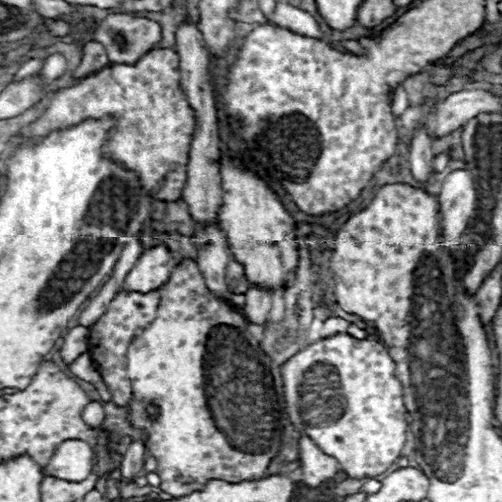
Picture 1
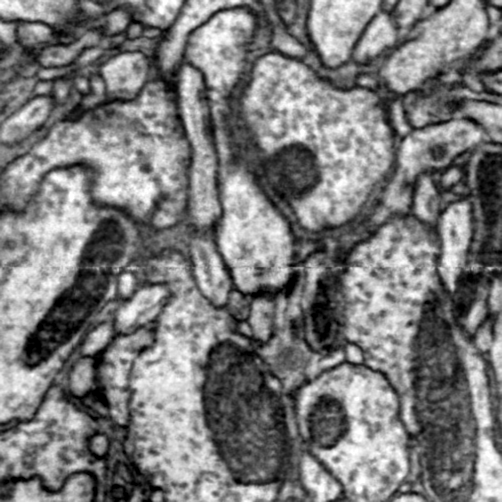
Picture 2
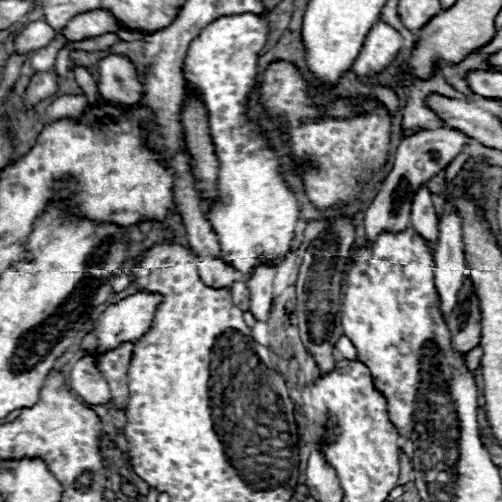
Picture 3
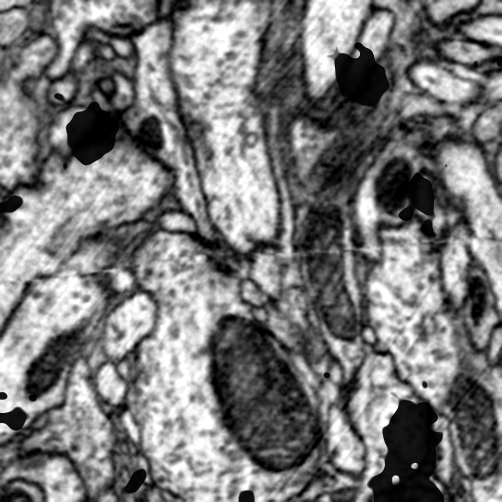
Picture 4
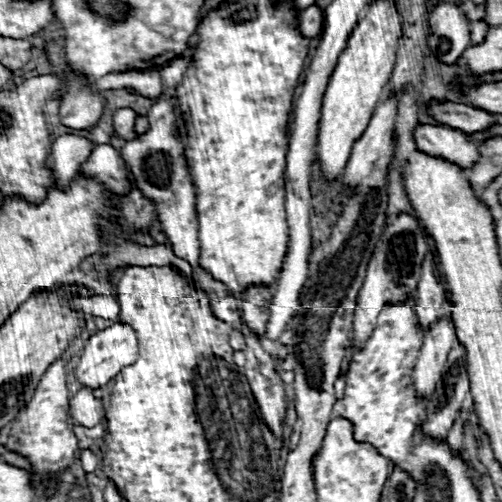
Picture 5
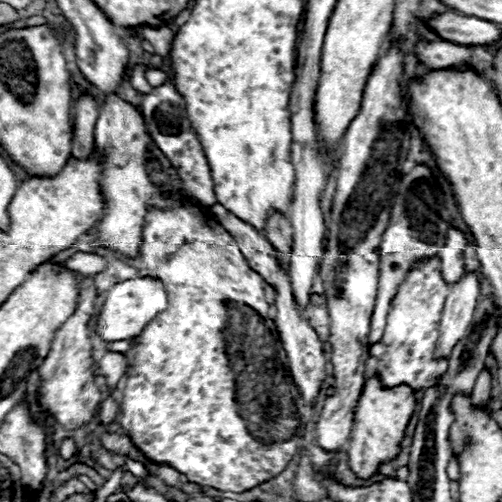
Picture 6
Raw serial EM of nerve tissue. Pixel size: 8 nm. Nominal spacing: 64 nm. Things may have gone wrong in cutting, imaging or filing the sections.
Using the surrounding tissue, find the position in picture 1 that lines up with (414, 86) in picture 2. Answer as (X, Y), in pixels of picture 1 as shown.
(415, 62)

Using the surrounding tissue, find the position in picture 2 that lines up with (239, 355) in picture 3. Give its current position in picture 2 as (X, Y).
(235, 360)

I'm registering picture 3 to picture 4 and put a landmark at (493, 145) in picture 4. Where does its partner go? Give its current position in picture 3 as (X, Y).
(488, 175)

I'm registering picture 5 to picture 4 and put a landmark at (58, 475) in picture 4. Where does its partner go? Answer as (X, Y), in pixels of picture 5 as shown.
(9, 493)

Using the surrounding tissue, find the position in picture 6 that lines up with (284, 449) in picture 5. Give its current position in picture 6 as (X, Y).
(317, 398)

